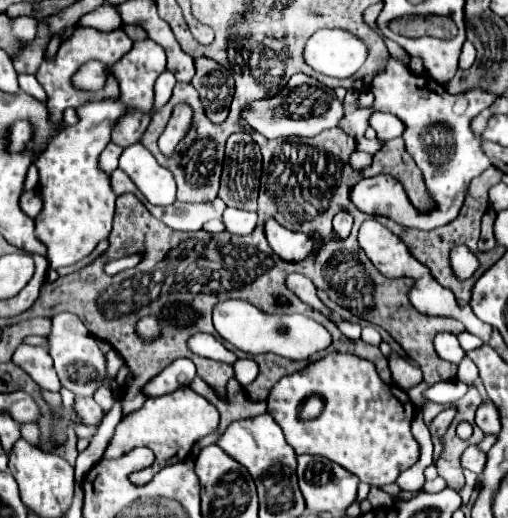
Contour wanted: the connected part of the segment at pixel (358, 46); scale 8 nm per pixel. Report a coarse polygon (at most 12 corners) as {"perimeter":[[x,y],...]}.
{"perimeter":[[341,28],[316,31],[304,49],[314,71],[353,76],[366,43]]}

